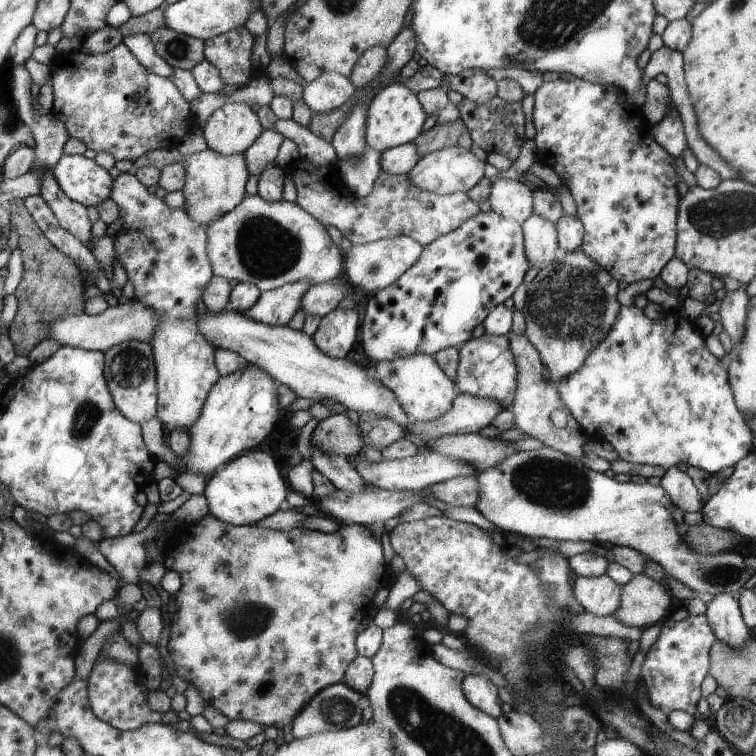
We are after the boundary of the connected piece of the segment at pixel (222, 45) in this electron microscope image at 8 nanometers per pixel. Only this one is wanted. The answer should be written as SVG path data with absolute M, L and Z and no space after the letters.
M244 26L204 41L205 58L218 68L224 84L242 88L257 75L252 63L255 37Z

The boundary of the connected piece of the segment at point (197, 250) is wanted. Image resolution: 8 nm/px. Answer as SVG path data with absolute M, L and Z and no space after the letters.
M130 171L121 173L114 180L110 198L116 202L120 210L122 230L112 238L118 262L126 270L127 280L132 282L134 291L131 298L142 302L146 308L158 314L158 328L154 330L152 342L149 342L153 347L158 368L158 420L166 426L167 431L174 428L189 429L198 422L198 416L202 414L210 389L221 377L216 365L216 348L196 330L196 304L214 276L208 255L209 236L206 227L190 218L184 208L168 206L163 198L152 194L145 183Z

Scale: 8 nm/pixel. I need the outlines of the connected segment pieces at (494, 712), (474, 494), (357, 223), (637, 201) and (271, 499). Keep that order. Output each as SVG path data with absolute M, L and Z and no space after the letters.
M467 675L462 682L466 698L469 699L478 710L495 719L502 716L502 701L498 696L498 688L492 681L482 675Z
M456 476L454 478L434 483L430 492L440 502L451 506L466 506L476 509L478 502L478 482L476 476Z
M300 157L286 173L296 184L295 202L324 226L338 228L351 244L368 244L385 238L409 236L425 247L480 212L478 204L464 191L443 195L426 192L410 184L408 173L393 175L381 171L374 181L372 192L364 198L356 196L342 182L334 165L316 166Z
M572 78L567 81L556 79L554 81L543 82L535 91L535 103L533 108L533 123L536 128L536 136L534 142L536 144L539 158L552 167L552 170L558 174L568 190L572 198L577 204L577 217L582 221L584 226L584 242L581 249L584 254L589 255L601 267L605 267L607 271L618 282L626 282L632 284L638 280L654 279L660 275L662 269L673 260L677 246L677 216L678 216L678 190L676 184L680 183L682 174L676 171L676 160L671 154L666 154L666 149L657 141L657 139L648 138L648 126L644 120L644 114L640 114L640 105L634 104L623 89L615 86L604 86L602 84L590 83L582 78Z
M258 450L245 451L232 461L226 468L214 473L206 481L203 492L206 497L209 513L225 523L234 526L258 524L262 518L268 518L278 512L284 498L288 498L288 484L280 474L276 462L268 456L268 452Z

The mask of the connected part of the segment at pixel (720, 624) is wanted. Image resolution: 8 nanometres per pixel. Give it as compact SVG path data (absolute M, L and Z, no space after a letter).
M717 594L707 603L706 618L713 626L714 634L732 648L744 648L752 634L741 613L741 605L735 594Z

